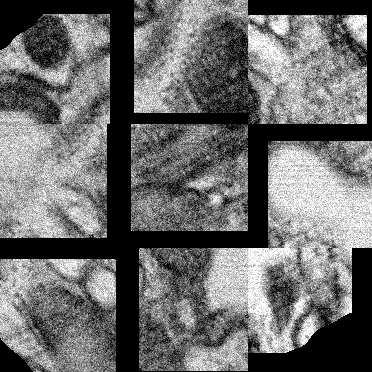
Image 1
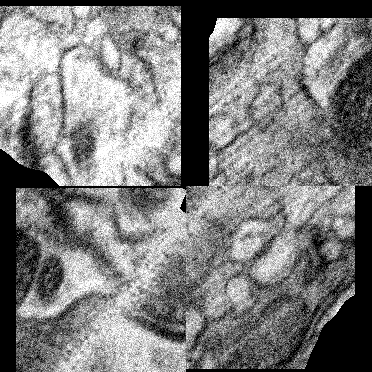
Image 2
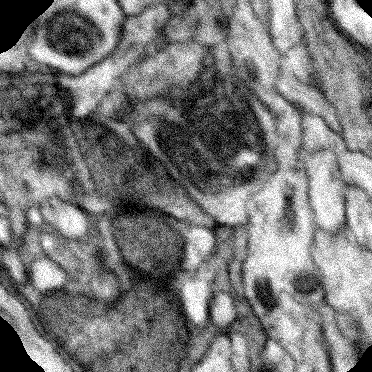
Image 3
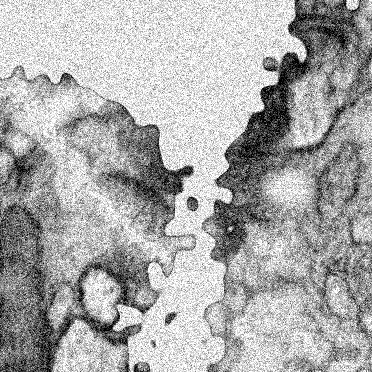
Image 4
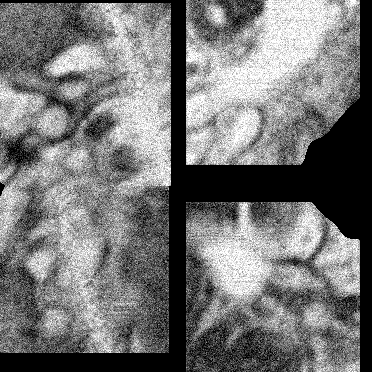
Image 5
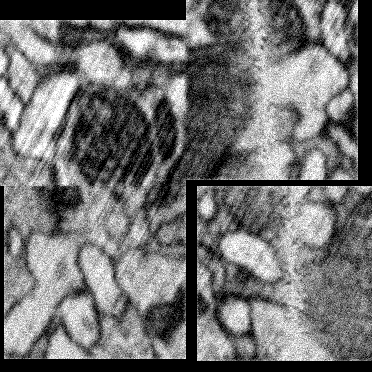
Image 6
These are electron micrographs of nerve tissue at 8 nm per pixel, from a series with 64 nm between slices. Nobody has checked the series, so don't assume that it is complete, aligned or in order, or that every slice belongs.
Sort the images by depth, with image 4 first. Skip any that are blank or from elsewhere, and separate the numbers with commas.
4, 2, 1, 6, 5, 3

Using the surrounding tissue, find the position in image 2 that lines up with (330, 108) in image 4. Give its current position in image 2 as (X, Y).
(314, 52)

